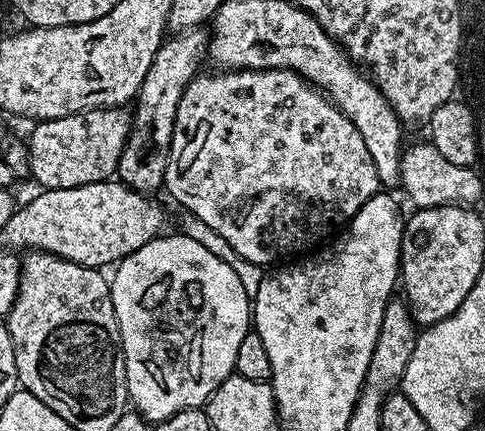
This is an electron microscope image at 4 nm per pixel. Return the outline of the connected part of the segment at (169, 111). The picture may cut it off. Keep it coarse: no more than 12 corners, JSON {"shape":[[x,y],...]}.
{"shape":[[204,27],[159,46],[115,173],[164,189],[179,98],[206,59]]}

